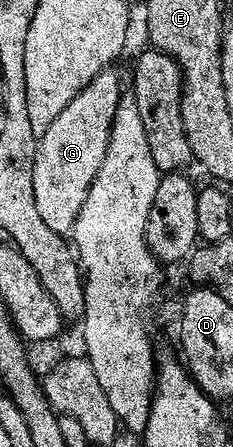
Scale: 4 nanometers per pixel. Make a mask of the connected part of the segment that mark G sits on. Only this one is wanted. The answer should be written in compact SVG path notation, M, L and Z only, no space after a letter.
M107 67L88 87L60 111L60 115L48 127L46 133L37 138L32 153L30 174L32 175L32 195L36 199L36 211L44 219L48 231L59 235L73 234L76 219L84 209L88 191L106 154L110 142L110 131L122 105L122 81Z

